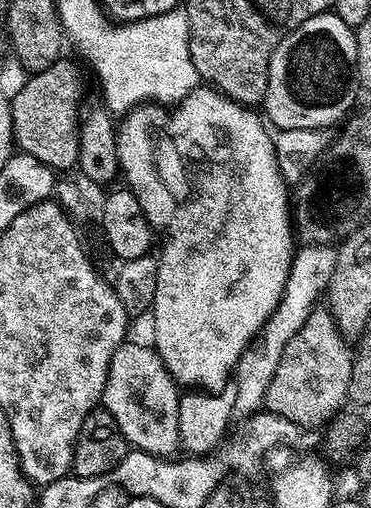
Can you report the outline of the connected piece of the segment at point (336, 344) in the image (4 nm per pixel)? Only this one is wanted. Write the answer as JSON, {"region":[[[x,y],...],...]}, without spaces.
{"region":[[[317,307],[311,312],[309,319],[305,319],[305,327],[301,327],[301,331],[297,331],[297,335],[289,339],[285,355],[281,355],[281,363],[277,363],[273,383],[269,383],[265,409],[304,427],[317,427],[321,421],[326,422],[328,418],[338,413],[339,406],[343,404],[349,391],[353,349],[347,345],[350,345],[348,338],[343,336],[335,320],[331,318],[330,312],[326,308]]]}

